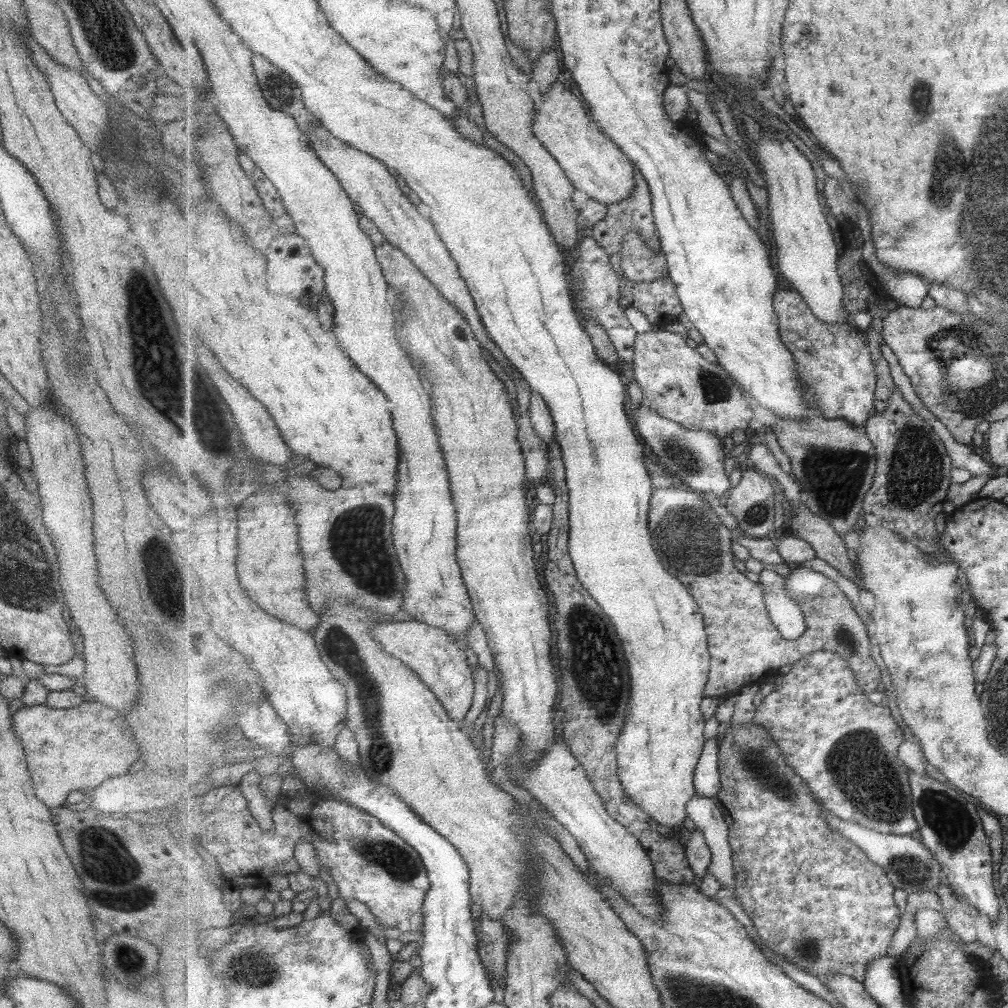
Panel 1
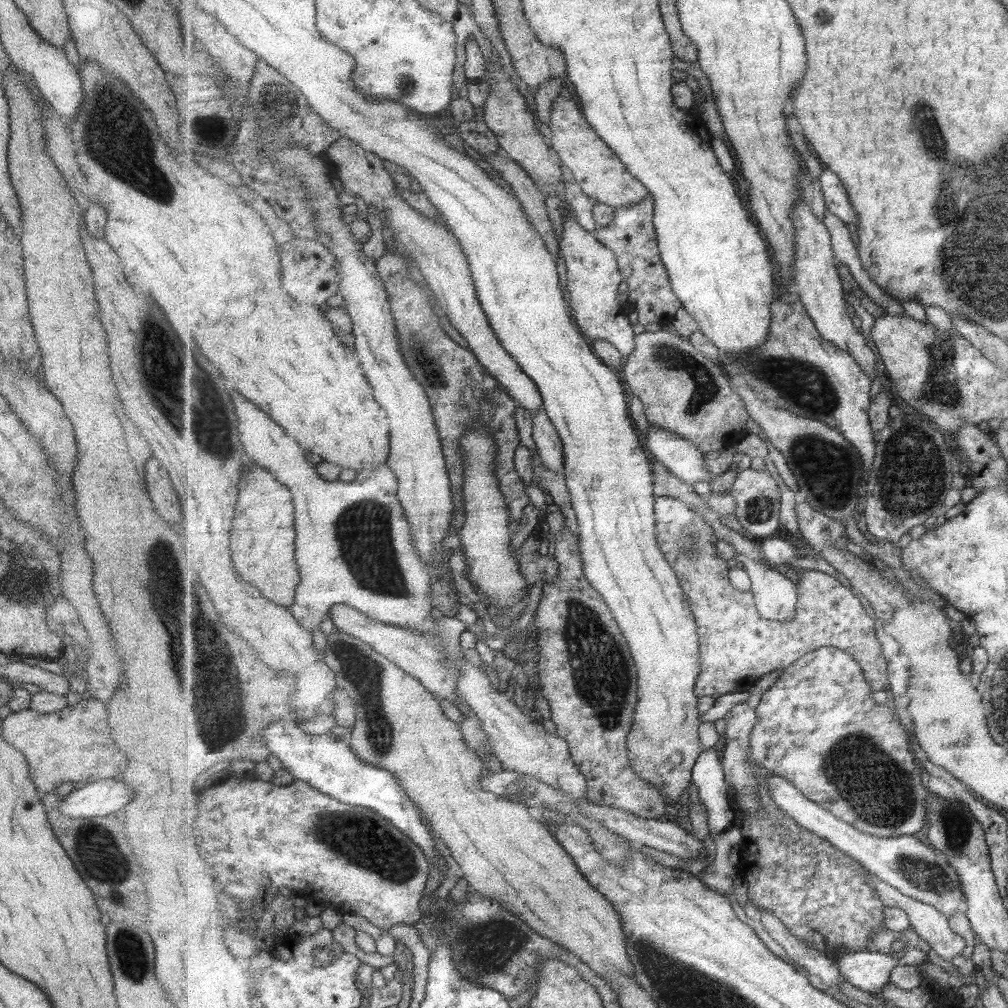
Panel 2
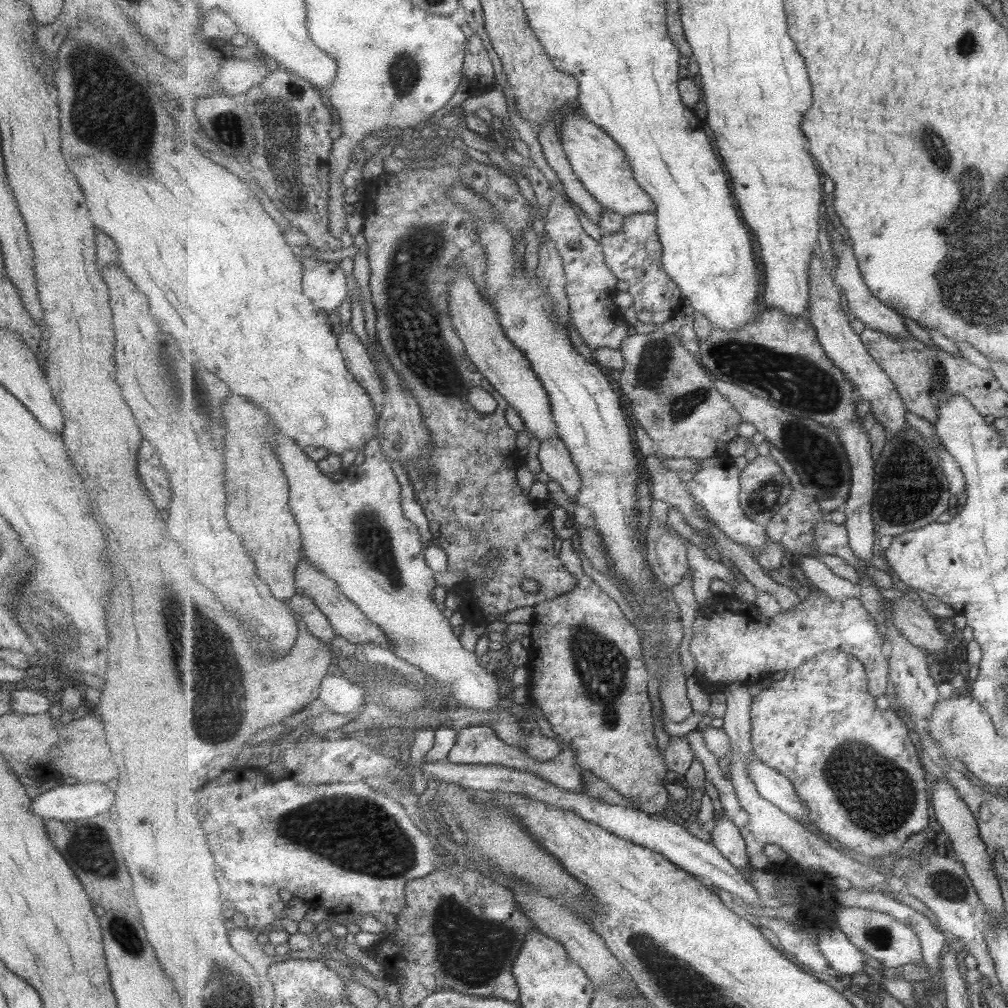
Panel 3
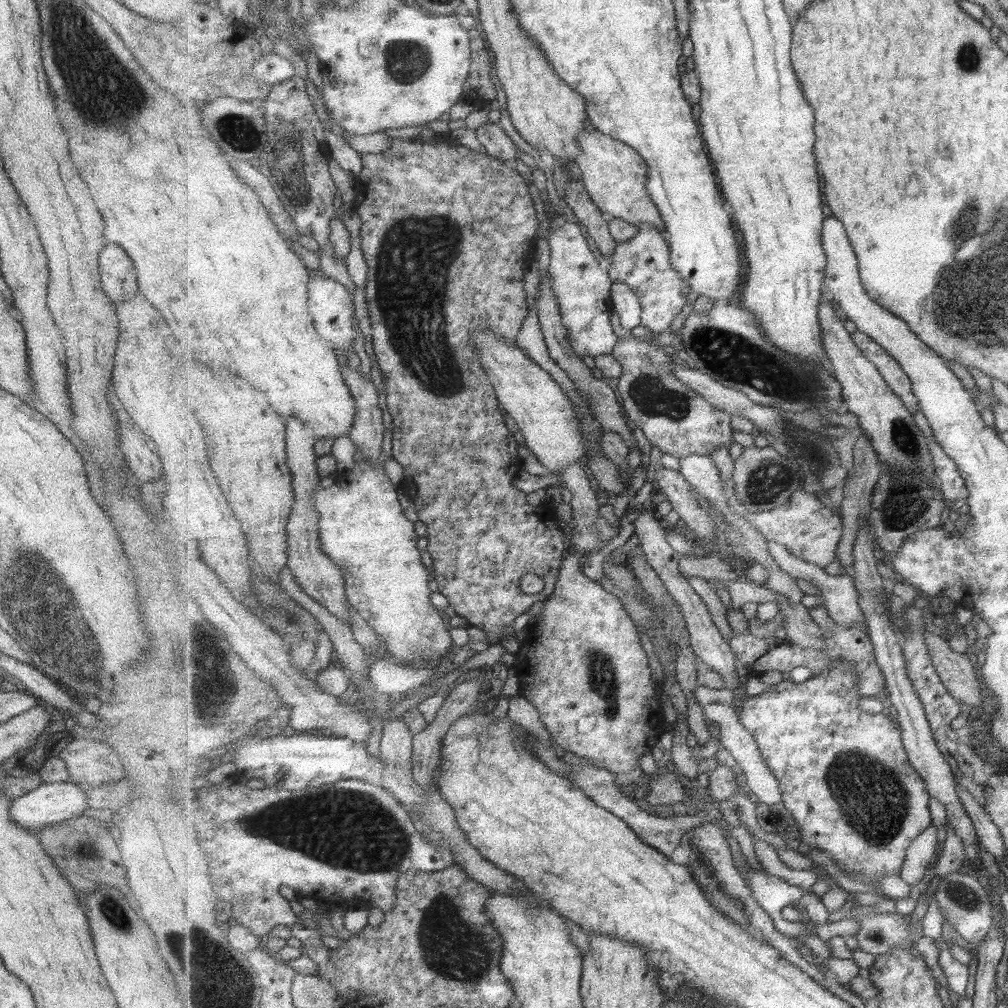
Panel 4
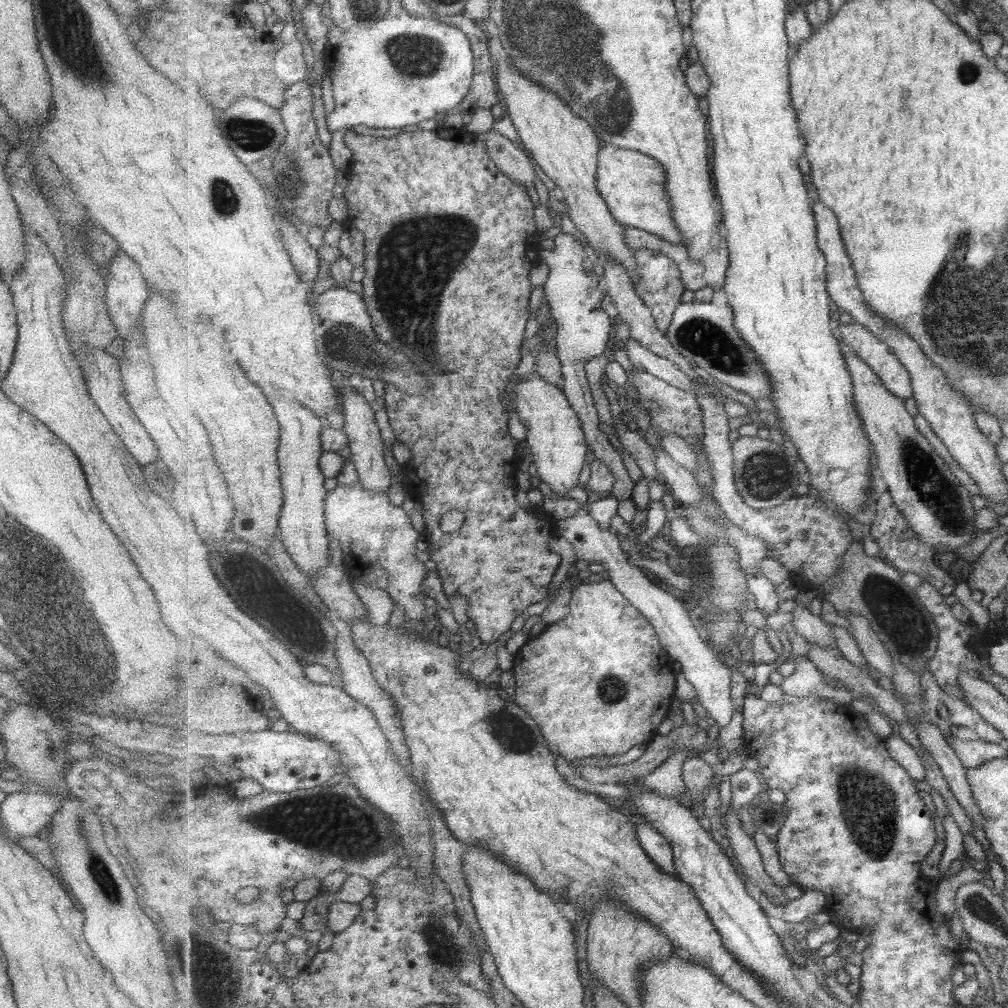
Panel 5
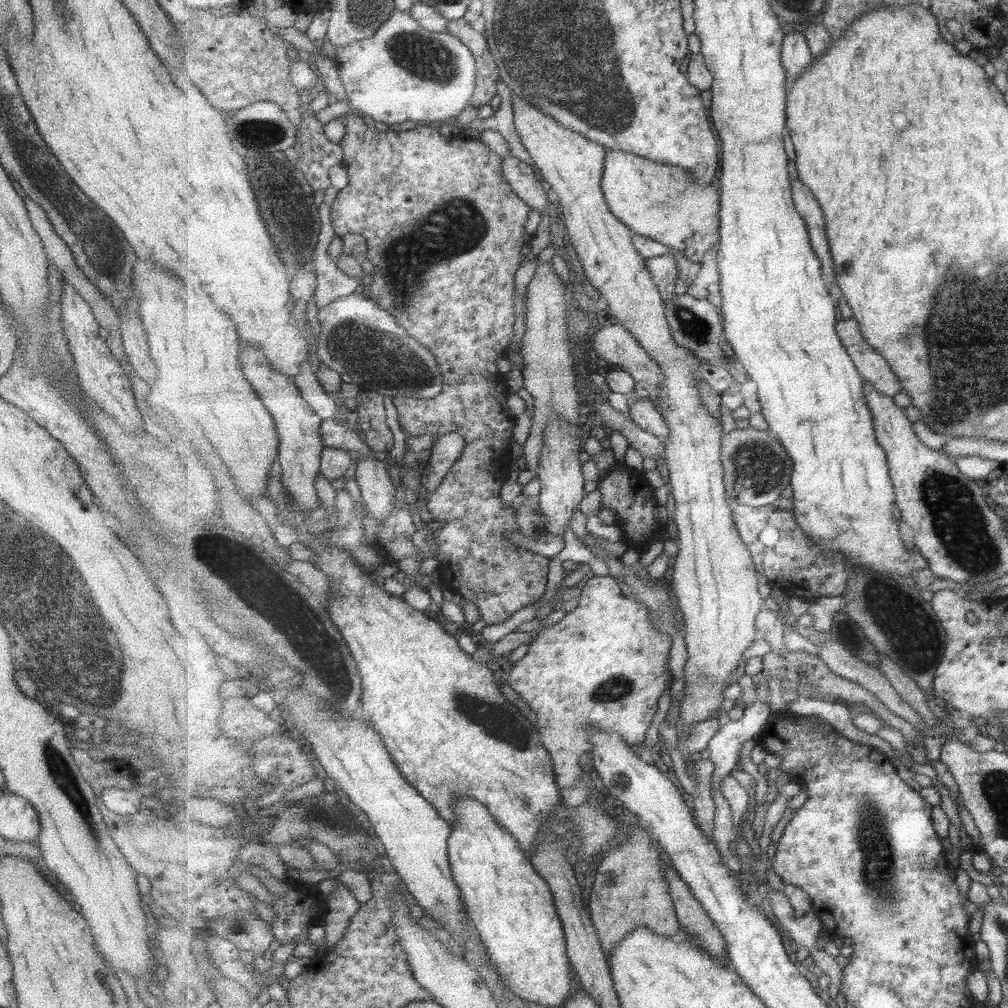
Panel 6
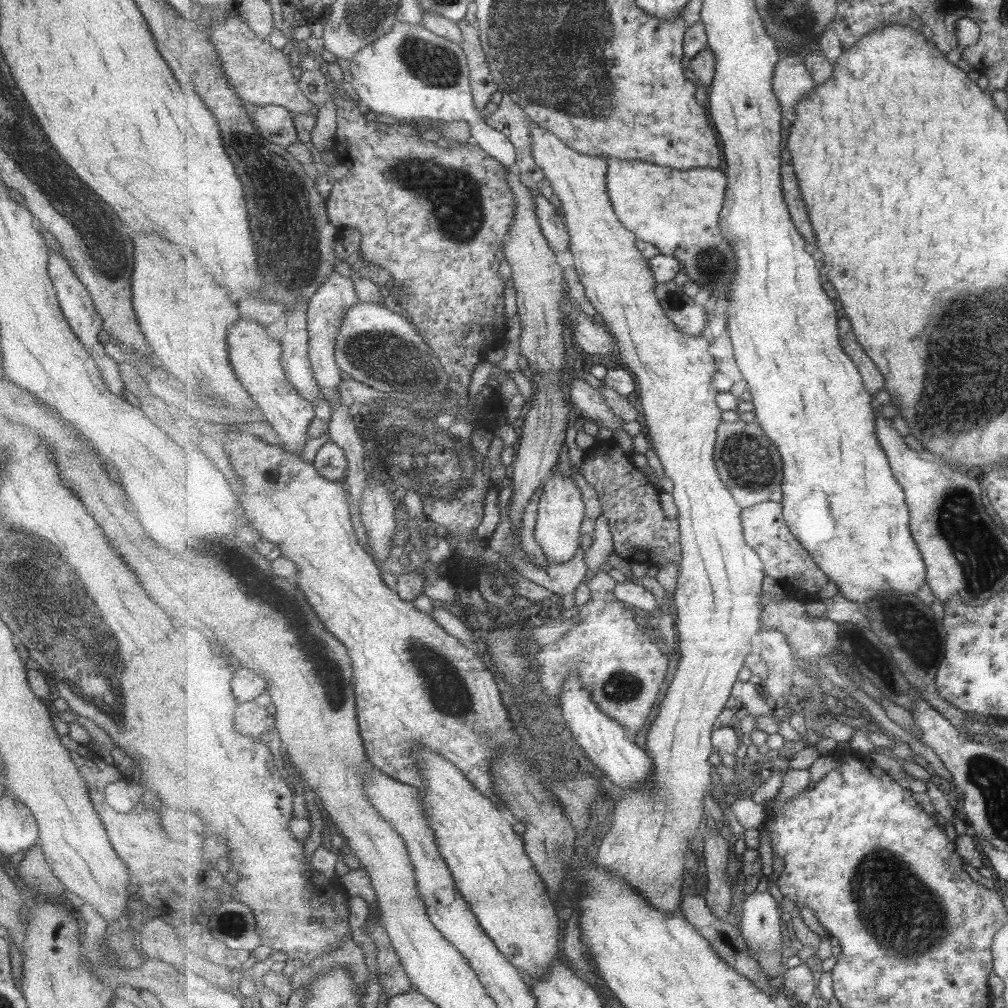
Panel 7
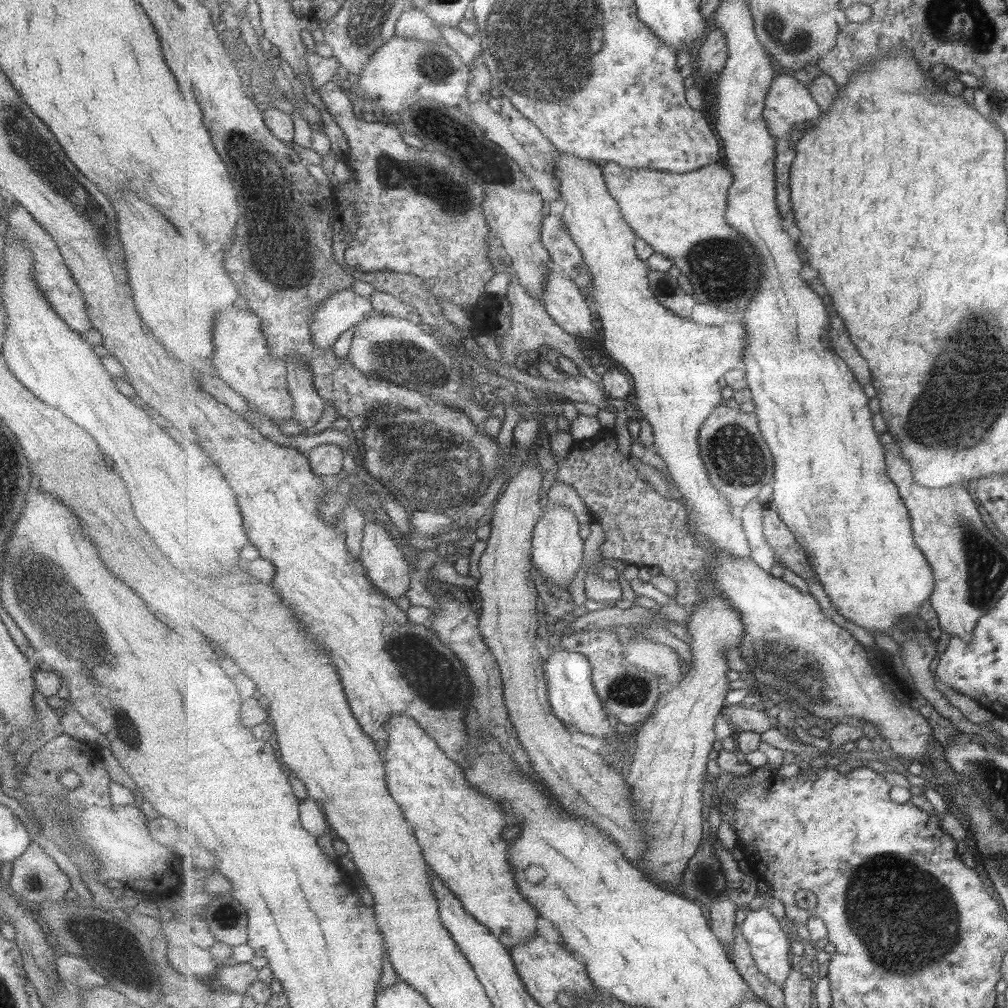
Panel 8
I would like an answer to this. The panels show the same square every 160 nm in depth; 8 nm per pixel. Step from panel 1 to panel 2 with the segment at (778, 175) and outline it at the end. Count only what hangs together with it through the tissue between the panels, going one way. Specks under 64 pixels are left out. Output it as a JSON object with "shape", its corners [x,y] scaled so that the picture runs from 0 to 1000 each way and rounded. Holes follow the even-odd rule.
{"shape":[[[797,195],[788,206],[786,217],[789,217],[792,228],[792,234],[790,234],[792,256],[790,256],[787,288],[793,292],[801,311],[808,316],[812,329],[816,335],[844,351],[844,354],[852,360],[852,364],[856,365],[858,372],[868,377],[871,372],[870,365],[875,365],[875,362],[861,333],[846,323],[845,313],[836,296],[837,280],[831,269],[832,260],[827,252],[823,228],[816,219],[813,219],[807,213],[805,206],[797,199]]]}

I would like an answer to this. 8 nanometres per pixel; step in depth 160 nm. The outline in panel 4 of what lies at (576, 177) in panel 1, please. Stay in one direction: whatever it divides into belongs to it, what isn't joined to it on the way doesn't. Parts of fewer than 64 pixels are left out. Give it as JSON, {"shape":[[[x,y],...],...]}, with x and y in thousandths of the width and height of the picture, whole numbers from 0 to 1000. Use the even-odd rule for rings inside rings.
{"shape":[[[586,125],[573,138],[578,149],[571,159],[572,165],[578,174],[580,188],[591,203],[604,215],[617,216],[629,223],[641,220],[660,230],[661,220],[657,210],[643,189],[645,165],[638,154],[622,142],[610,139]]]}

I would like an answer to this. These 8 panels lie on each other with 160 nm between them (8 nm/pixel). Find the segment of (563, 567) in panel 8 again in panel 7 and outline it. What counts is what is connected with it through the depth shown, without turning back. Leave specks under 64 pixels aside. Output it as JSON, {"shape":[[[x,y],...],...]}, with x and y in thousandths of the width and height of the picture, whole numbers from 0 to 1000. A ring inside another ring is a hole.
{"shape":[[[550,467],[548,473],[539,482],[536,507],[532,520],[533,538],[538,542],[547,560],[561,560],[570,554],[576,542],[576,522],[580,516],[580,498],[574,484],[568,476]]]}

